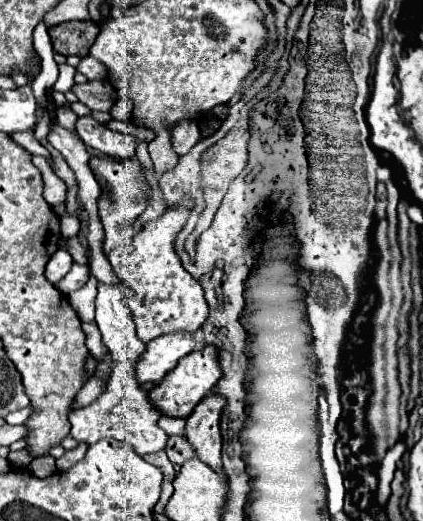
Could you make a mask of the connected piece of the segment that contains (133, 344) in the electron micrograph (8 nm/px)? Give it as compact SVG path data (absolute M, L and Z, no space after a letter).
M122 282L116 284L114 288L106 288L102 284L98 286L94 322L100 328L102 342L112 352L116 366L114 366L112 378L106 386L106 392L100 398L96 398L92 404L88 404L80 410L72 410L68 414L68 420L72 426L70 434L78 442L94 444L102 438L118 438L122 442L128 442L136 450L136 454L146 456L146 454L164 450L168 434L158 426L158 418L162 416L162 412L152 404L148 390L144 390L136 378L136 364L138 364L138 358L144 354L146 344L142 340L138 340L138 336L136 336L132 316L124 302L126 294L128 294L128 288Z

